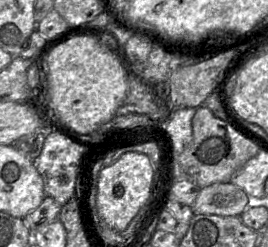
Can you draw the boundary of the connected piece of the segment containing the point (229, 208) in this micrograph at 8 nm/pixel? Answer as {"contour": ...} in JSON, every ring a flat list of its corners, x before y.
{"contour":[[231,182,214,183,200,189,191,208,194,214,240,216,252,199]]}

